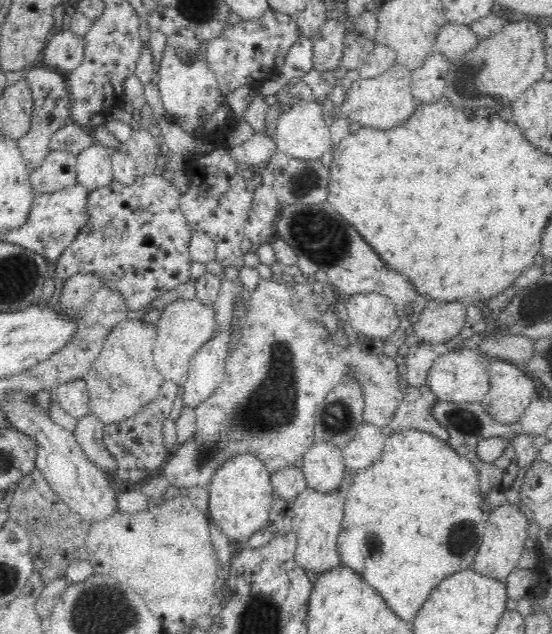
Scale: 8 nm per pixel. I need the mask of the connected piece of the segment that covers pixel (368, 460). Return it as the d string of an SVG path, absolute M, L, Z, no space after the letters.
M362 425L360 432L349 439L348 444L341 449L346 468L354 468L354 470L360 468L361 470L379 458L384 448L384 444L380 442L384 438L378 438L380 434L387 434L387 431L377 429L376 426Z

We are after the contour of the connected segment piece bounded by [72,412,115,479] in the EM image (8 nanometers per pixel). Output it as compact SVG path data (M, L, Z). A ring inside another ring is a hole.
M89 412L87 415L77 419L77 424L72 434L88 457L114 479L115 462L103 441L104 427L105 424Z

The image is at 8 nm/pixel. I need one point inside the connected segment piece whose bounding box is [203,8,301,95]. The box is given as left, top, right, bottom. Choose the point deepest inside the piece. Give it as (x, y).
(243, 53)

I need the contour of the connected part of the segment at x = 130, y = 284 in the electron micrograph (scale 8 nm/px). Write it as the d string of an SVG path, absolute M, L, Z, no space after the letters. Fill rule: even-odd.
M143 167L130 184L113 178L106 186L91 190L87 196L89 221L68 249L64 250L64 254L58 257L56 271L50 275L51 285L60 284L79 273L91 273L104 281L108 289L117 290L129 310L140 312L166 290L188 282L192 262L189 244L193 228L180 208L181 193L180 181L169 181L155 167Z

